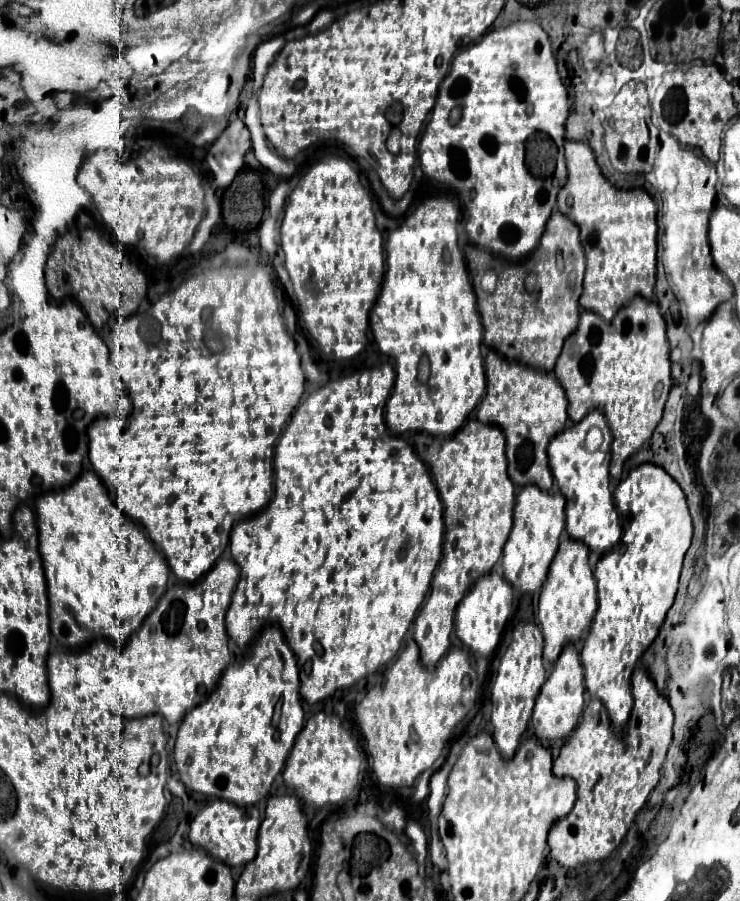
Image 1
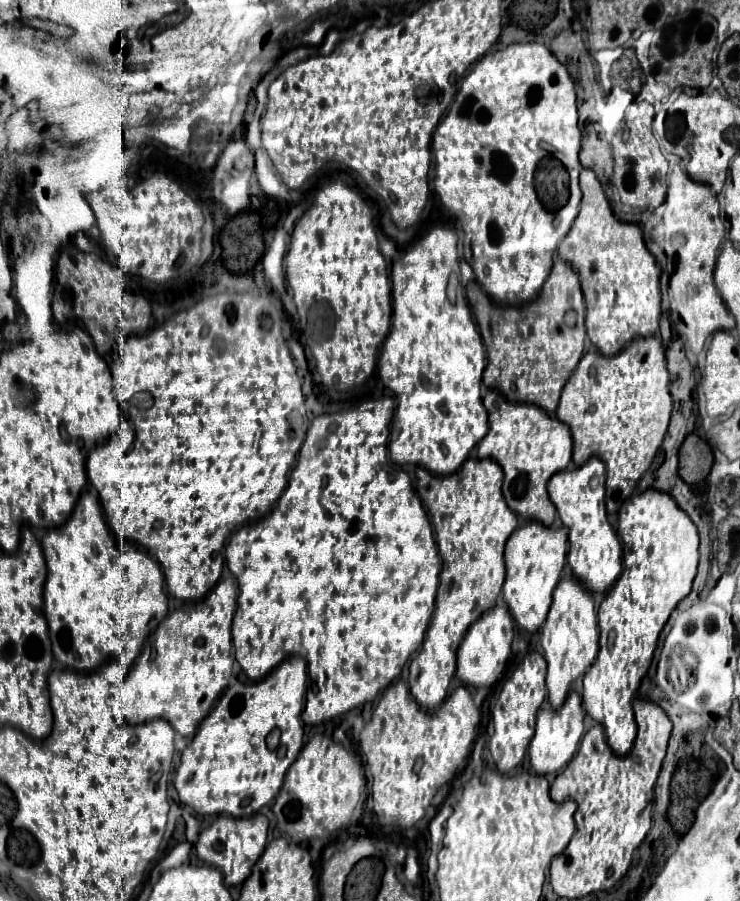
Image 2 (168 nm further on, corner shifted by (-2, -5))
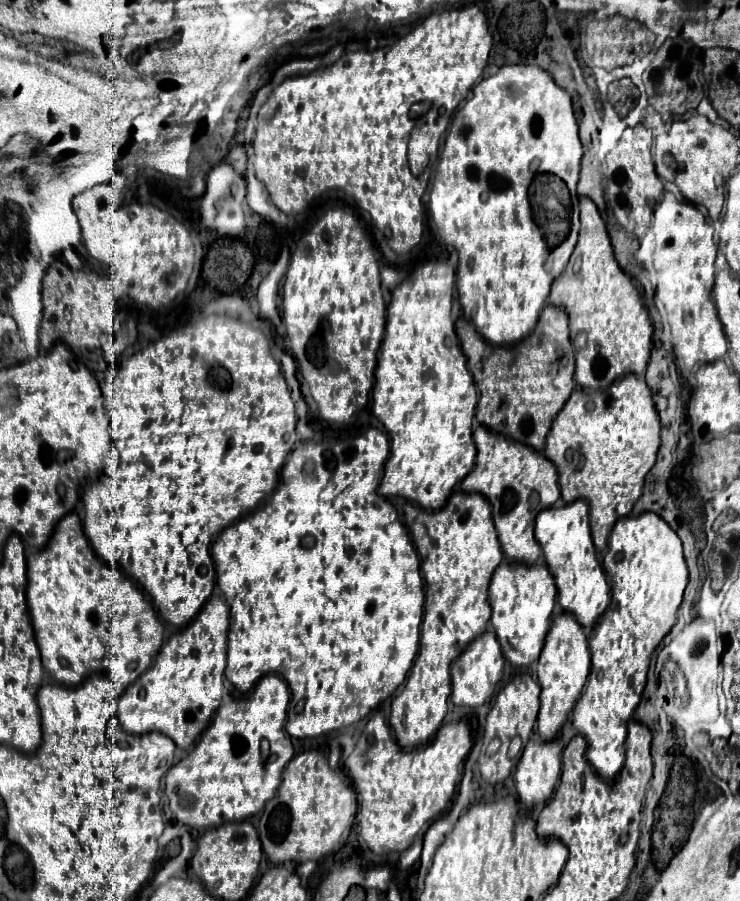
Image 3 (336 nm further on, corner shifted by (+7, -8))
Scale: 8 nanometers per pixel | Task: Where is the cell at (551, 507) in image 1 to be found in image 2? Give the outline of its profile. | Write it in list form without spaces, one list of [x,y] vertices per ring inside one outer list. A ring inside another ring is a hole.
[[[527,521],[521,523],[521,527],[515,529],[513,535],[509,537],[505,545],[507,577],[503,585],[503,603],[519,629],[527,633],[537,633],[543,627],[553,599],[553,591],[565,567],[565,559],[567,559],[567,531],[561,527],[545,529],[535,521]]]

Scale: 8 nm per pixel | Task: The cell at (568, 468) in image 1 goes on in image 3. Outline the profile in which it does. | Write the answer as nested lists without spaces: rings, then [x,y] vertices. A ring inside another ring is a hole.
[[[584,498],[568,504],[554,504],[536,516],[536,540],[542,544],[544,560],[554,574],[560,606],[586,628],[594,626],[600,614],[610,604],[610,582],[598,560],[598,552],[590,532],[590,508]]]

